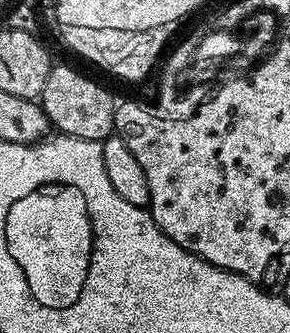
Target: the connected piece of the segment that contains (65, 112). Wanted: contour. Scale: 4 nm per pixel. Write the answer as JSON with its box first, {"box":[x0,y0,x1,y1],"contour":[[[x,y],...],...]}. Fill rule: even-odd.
{"box":[40,66,116,141],"contour":[[[51,66],[48,81],[40,96],[42,112],[55,132],[88,141],[101,141],[115,134],[114,109],[116,99],[110,96],[106,87],[101,87],[94,79],[89,79],[74,67]]]}

